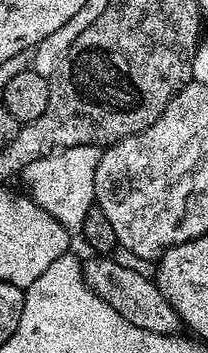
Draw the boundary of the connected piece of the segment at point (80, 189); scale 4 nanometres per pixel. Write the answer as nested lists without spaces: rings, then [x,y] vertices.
[[[79,146],[67,148],[45,159],[36,159],[23,169],[21,176],[29,189],[28,195],[51,217],[57,218],[68,232],[80,233],[88,210],[95,204],[95,182],[100,147]]]

